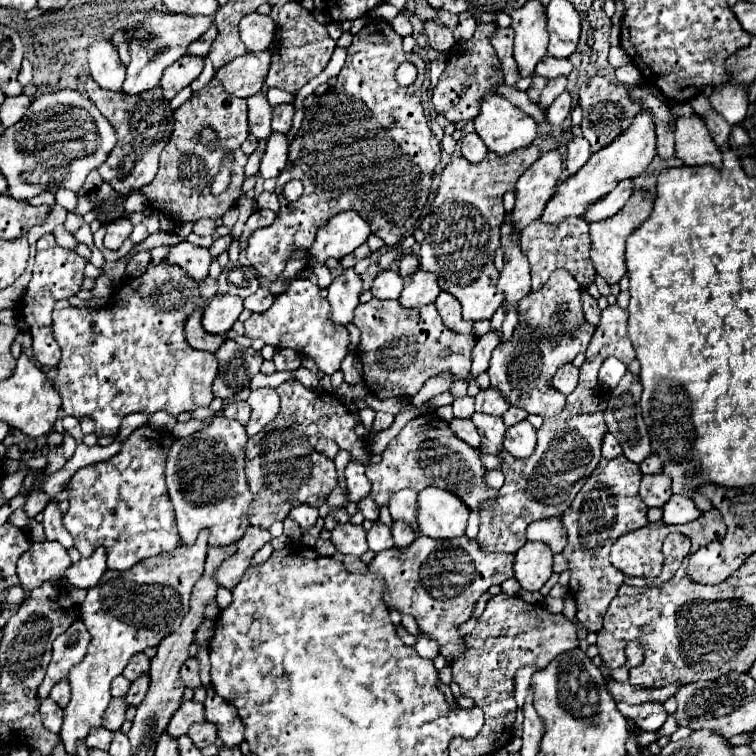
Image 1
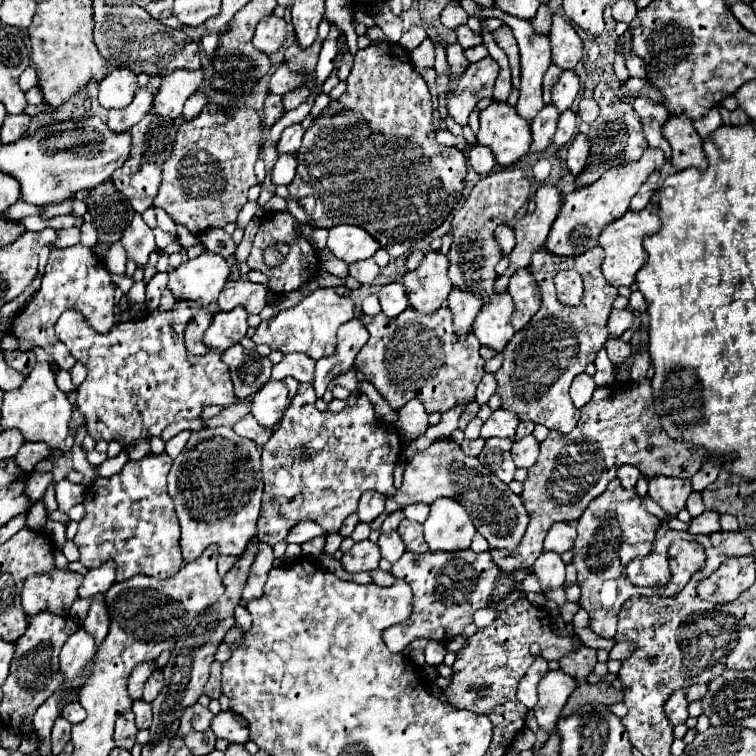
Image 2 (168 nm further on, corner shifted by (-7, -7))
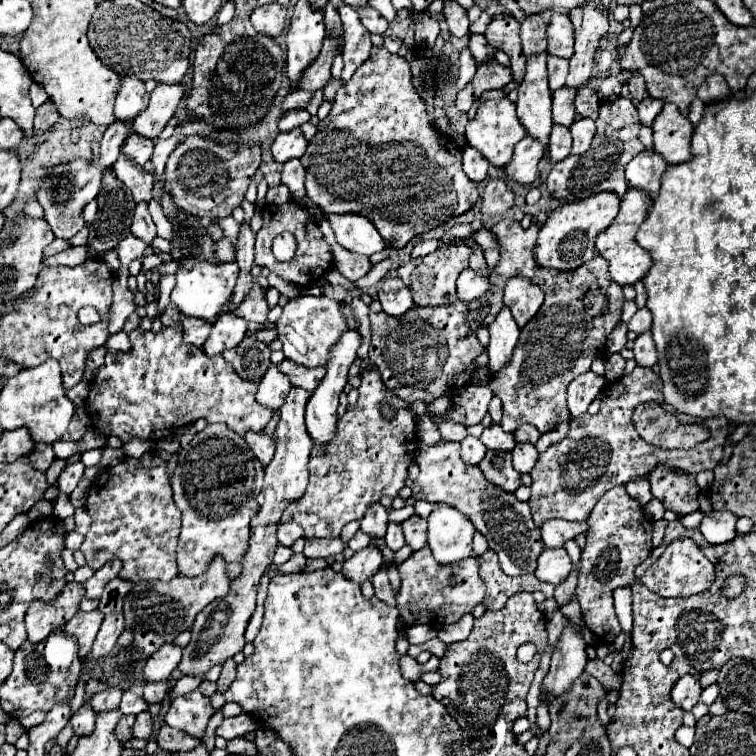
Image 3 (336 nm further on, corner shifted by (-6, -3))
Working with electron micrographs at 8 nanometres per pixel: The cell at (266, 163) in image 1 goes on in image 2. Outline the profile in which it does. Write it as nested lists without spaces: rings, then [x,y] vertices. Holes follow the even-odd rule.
[[[280,155],[272,169],[272,183],[274,185],[290,185],[294,175],[296,175],[296,157]]]

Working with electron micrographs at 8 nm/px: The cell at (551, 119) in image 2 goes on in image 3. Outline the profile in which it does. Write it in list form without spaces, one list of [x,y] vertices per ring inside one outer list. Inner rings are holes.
[[[525,135],[517,143],[513,159],[505,165],[505,171],[513,181],[531,185],[533,179],[537,177],[537,163],[543,155],[545,147],[541,147],[541,143],[537,143],[537,139],[533,139],[531,135]]]

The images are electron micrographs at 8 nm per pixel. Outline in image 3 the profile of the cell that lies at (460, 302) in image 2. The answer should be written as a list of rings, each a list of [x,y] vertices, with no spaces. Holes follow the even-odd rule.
[[[465,269],[457,279],[457,297],[459,297],[459,301],[469,303],[473,299],[479,299],[489,289],[489,273],[491,271],[481,275],[481,273],[475,273],[471,269]]]

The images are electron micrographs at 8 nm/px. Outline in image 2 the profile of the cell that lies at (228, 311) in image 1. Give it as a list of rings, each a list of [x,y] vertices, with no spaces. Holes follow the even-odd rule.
[[[236,307],[234,311],[228,313],[218,313],[204,335],[204,345],[208,349],[226,351],[228,347],[240,343],[240,339],[248,331],[246,319],[248,315],[246,311],[242,311],[242,307]]]

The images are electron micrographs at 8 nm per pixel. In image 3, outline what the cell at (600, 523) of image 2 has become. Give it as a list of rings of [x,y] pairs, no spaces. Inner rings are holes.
[[[623,485],[609,489],[593,507],[589,519],[585,521],[589,531],[585,533],[587,545],[581,553],[581,569],[577,583],[577,601],[583,609],[585,625],[603,641],[613,643],[621,633],[615,609],[613,609],[613,591],[617,587],[627,587],[635,583],[633,569],[647,559],[653,549],[651,535],[653,523],[645,517],[643,505],[633,499]]]

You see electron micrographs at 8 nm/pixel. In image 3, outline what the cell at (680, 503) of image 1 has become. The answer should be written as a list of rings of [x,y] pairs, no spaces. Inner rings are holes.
[[[709,511],[705,513],[699,531],[709,543],[725,543],[731,541],[735,533],[735,521],[737,517],[727,511]]]

